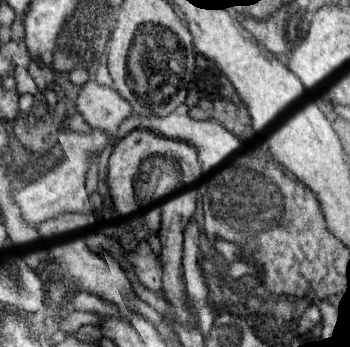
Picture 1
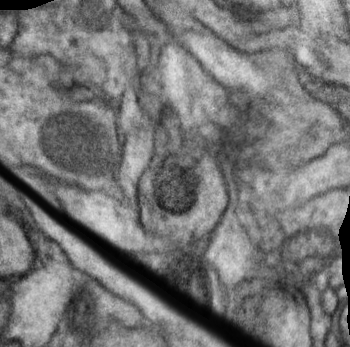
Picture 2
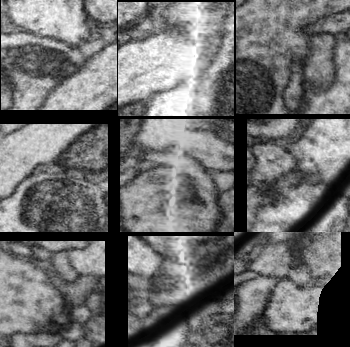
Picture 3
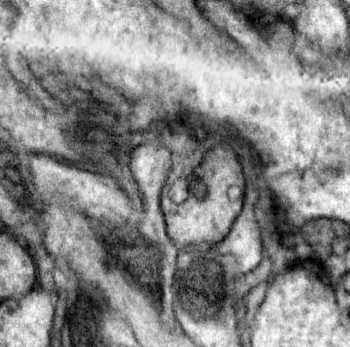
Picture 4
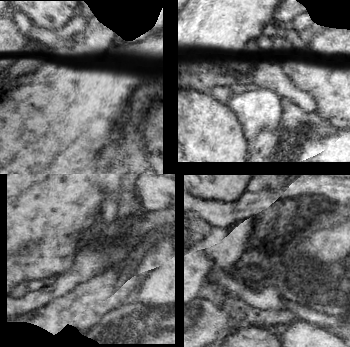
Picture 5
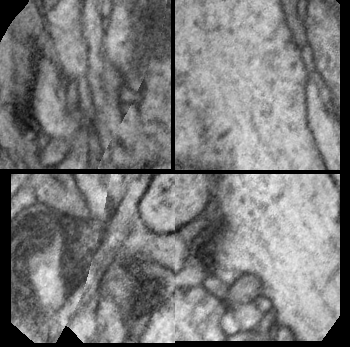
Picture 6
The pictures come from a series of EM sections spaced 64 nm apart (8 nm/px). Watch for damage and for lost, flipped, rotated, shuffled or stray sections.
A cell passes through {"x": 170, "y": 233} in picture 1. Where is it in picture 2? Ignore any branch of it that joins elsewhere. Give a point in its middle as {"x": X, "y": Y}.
{"x": 138, "y": 149}

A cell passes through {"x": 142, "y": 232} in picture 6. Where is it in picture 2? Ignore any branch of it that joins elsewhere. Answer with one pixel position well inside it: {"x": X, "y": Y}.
{"x": 230, "y": 252}

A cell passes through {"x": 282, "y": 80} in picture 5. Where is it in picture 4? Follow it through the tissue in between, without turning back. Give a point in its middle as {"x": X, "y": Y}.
{"x": 256, "y": 297}

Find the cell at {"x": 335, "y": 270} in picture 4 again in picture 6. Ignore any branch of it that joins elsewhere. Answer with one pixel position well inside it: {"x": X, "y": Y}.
{"x": 228, "y": 325}

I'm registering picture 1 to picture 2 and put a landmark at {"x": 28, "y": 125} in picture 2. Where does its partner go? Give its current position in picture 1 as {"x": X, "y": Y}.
{"x": 294, "y": 220}

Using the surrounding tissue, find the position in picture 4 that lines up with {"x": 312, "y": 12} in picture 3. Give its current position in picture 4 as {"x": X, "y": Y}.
{"x": 7, "y": 67}

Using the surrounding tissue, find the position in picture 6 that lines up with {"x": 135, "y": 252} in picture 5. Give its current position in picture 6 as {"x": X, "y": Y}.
{"x": 95, "y": 111}

